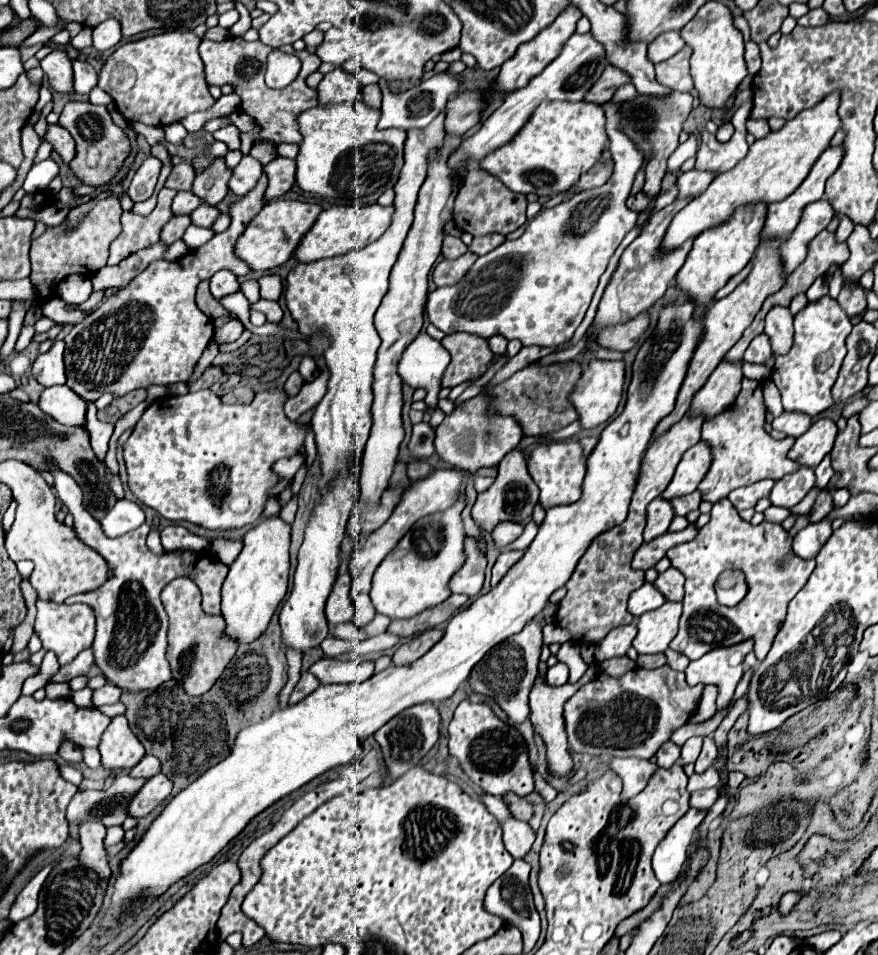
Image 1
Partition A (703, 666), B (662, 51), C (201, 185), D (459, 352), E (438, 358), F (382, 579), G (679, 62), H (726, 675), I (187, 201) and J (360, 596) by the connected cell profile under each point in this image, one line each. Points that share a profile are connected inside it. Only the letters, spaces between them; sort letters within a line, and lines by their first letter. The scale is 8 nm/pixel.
A H
B
C
D
E
F
G
I
J

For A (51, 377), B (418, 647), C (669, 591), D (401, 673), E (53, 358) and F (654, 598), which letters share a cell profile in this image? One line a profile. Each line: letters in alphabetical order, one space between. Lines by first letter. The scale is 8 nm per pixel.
A E
B
C
D
F

